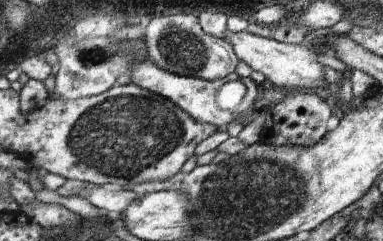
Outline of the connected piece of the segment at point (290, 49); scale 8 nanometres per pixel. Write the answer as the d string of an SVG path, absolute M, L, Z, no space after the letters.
M343 17L333 26L311 30L300 41L300 44L280 44L278 41L268 40L268 38L249 33L246 30L232 32L230 28L226 28L226 40L232 44L241 61L246 62L251 70L257 70L263 74L265 80L268 80L275 87L318 93L318 90L330 86L324 81L324 66L316 60L316 54L308 48L308 43L311 43L312 39L318 40L324 36L349 34L353 27L352 20L353 17Z

